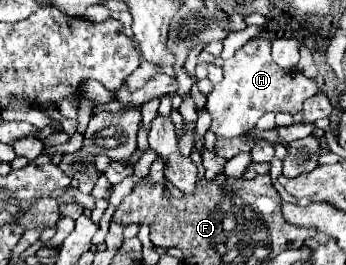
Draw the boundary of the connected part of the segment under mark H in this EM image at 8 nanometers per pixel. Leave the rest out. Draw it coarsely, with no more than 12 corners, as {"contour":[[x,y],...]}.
{"contour":[[248,40],[208,94],[210,130],[232,138],[318,92]]}

